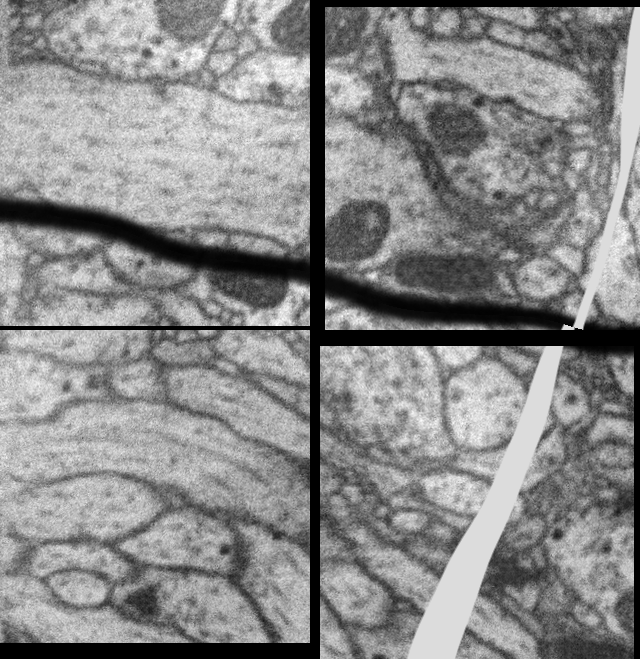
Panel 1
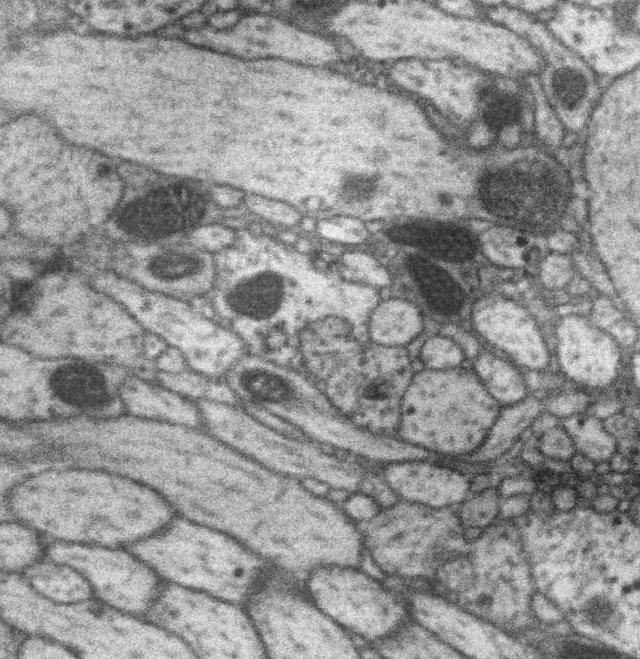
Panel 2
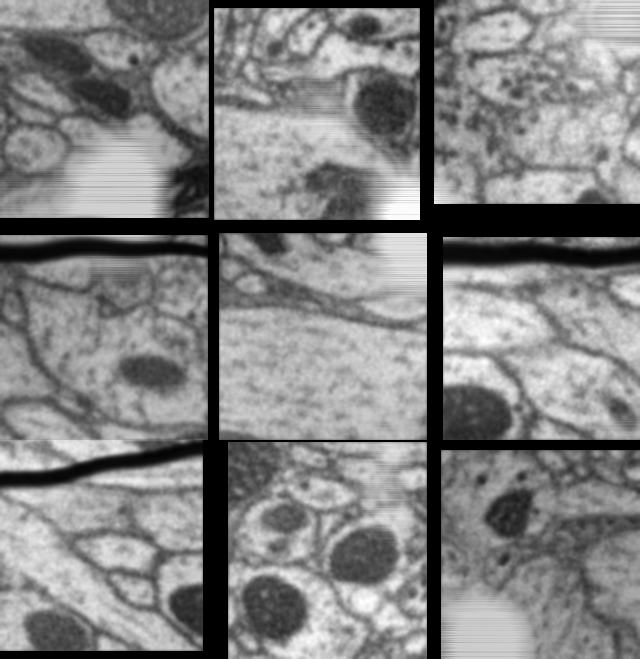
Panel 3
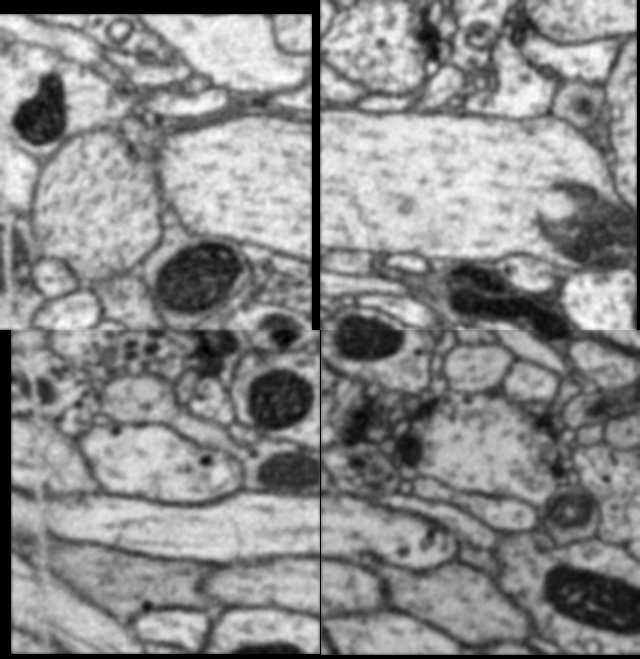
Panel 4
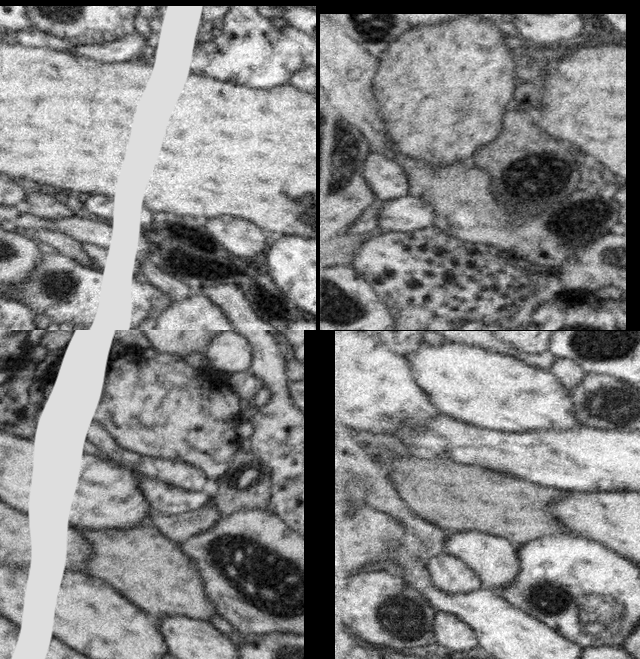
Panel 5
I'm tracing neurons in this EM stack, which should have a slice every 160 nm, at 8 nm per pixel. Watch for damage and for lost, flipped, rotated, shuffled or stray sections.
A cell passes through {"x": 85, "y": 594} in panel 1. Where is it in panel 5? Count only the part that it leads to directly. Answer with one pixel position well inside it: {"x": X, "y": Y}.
{"x": 448, "y": 572}

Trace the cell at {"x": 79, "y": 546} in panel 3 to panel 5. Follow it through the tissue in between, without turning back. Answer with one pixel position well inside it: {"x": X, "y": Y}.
{"x": 496, "y": 559}

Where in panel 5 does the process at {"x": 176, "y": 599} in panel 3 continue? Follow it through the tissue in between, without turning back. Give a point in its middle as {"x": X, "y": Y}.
{"x": 589, "y": 594}

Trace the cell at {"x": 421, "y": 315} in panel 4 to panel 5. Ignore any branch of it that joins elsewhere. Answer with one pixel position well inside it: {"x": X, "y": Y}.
{"x": 67, "y": 246}

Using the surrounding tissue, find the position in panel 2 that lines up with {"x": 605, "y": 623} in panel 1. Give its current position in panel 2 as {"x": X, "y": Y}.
{"x": 541, "y": 609}

